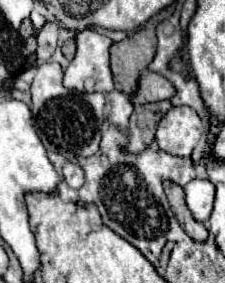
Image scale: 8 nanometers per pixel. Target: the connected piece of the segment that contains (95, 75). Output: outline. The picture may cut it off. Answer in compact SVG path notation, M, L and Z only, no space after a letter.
M86 29L76 35L76 57L64 71L64 85L82 93L110 93L114 89L110 71L112 39Z

